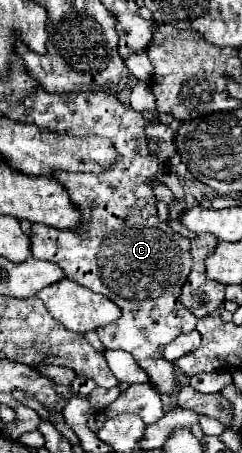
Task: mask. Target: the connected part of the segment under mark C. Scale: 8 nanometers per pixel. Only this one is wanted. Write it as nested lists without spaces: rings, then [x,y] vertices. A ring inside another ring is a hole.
[[[38,87],[26,97],[24,107],[28,121],[36,127],[78,137],[100,135],[114,143],[120,159],[112,165],[112,169],[100,175],[54,175],[54,179],[68,189],[72,203],[80,207],[82,225],[74,231],[32,225],[32,257],[56,263],[64,269],[68,279],[106,295],[122,309],[122,317],[118,321],[96,331],[100,341],[106,349],[132,353],[138,365],[148,373],[148,383],[160,395],[170,397],[176,389],[176,371],[172,363],[162,359],[164,345],[196,327],[194,315],[190,315],[180,301],[182,283],[186,283],[192,267],[192,255],[190,241],[176,233],[170,225],[160,223],[156,213],[158,199],[152,189],[160,185],[156,177],[158,157],[150,149],[152,139],[144,129],[150,121],[106,93],[62,97]],[[170,241],[174,241],[174,245],[168,247],[166,243]]]

